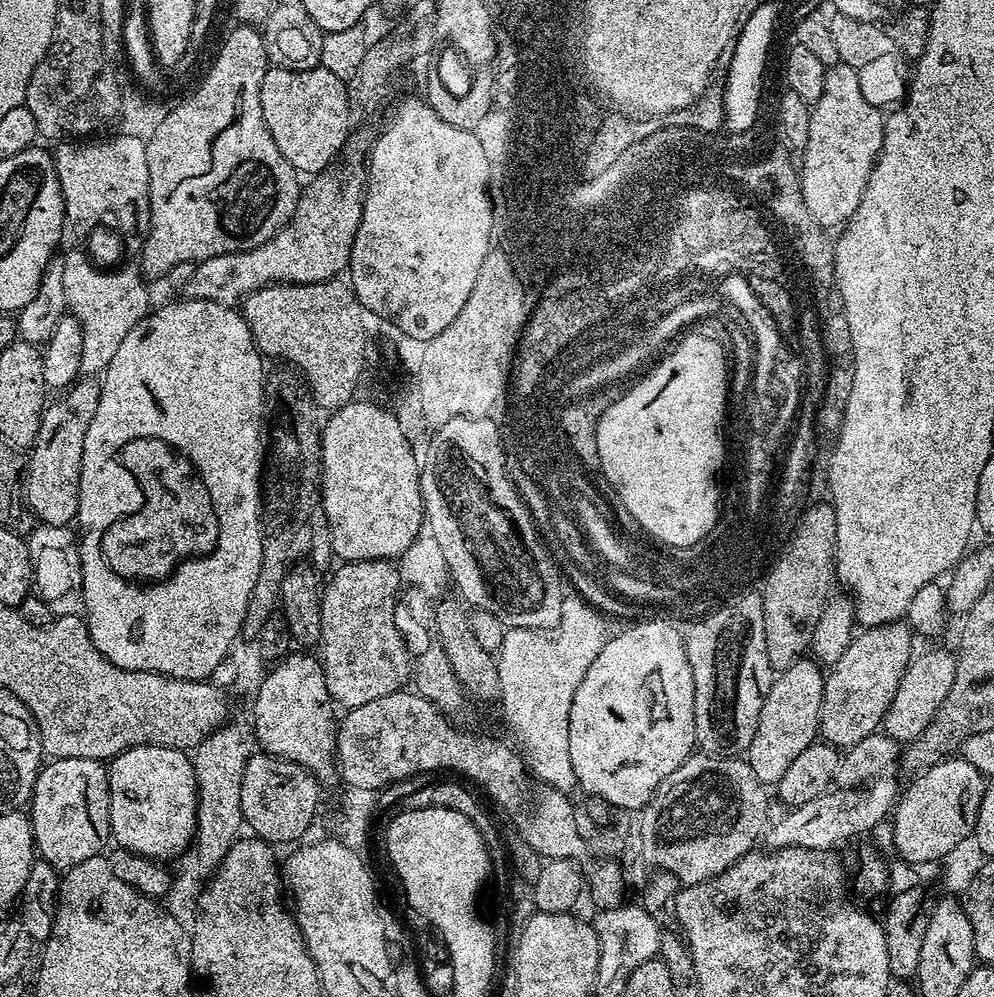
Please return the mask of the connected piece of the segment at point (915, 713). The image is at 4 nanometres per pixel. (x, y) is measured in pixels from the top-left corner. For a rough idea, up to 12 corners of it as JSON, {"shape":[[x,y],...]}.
{"shape":[[924,652],[894,690],[882,730],[911,742],[954,683],[956,658]]}

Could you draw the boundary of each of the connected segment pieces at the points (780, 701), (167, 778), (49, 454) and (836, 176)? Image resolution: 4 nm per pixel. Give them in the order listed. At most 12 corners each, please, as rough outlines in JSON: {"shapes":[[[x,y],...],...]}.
{"shapes":[[[801,658],[773,679],[746,753],[775,786],[817,743],[824,678]],[[134,746],[107,769],[111,839],[152,862],[196,834],[189,753]],[[100,384],[45,407],[22,487],[40,524],[80,514],[82,450]],[[850,66],[828,68],[801,159],[825,230],[858,210],[885,113]]]}

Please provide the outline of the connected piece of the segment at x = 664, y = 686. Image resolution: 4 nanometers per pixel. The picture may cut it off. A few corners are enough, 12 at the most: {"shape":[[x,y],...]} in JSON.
{"shape":[[676,632],[606,642],[570,708],[589,797],[643,809],[697,747]]}

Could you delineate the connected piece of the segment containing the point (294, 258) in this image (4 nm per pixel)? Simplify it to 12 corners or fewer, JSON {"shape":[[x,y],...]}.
{"shape":[[369,141],[303,185],[262,246],[195,265],[191,299],[236,308],[268,284],[347,273]]}

